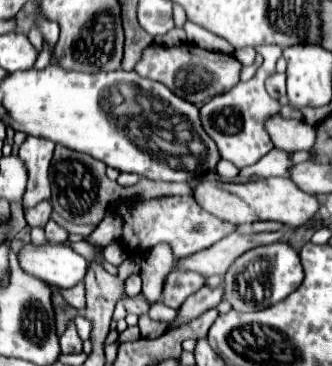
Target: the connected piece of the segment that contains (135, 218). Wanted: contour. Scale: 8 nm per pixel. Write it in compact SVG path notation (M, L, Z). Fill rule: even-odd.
M172 195L172 197L164 197L164 199L150 199L144 203L122 203L118 213L124 219L124 233L120 237L120 245L128 253L136 251L138 247L152 249L154 245L166 241L172 245L176 261L182 259L182 255L192 255L196 251L202 251L202 249L214 245L216 241L224 239L226 235L230 235L236 229L236 225L200 211L200 205L188 195L184 195L184 197Z

